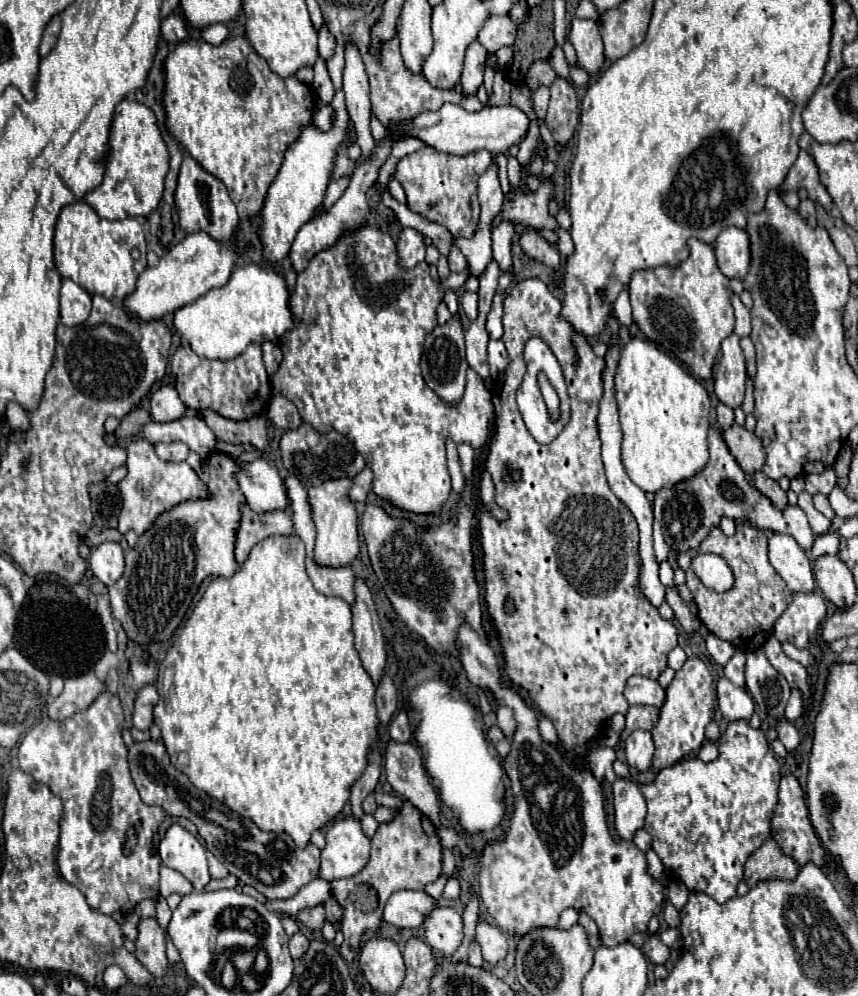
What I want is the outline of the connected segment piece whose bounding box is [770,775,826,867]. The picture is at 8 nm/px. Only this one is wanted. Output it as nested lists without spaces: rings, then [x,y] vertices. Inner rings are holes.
[[[788,775],[788,777],[782,777],[780,781],[780,791],[778,791],[778,805],[774,809],[774,817],[770,821],[770,829],[772,829],[772,837],[774,841],[782,847],[782,851],[790,857],[794,857],[800,865],[802,863],[816,863],[818,867],[824,865],[824,859],[826,859],[826,853],[814,833],[814,827],[810,823],[810,817],[808,817],[808,807],[804,803],[804,795],[802,795],[802,789],[798,785],[798,781]]]

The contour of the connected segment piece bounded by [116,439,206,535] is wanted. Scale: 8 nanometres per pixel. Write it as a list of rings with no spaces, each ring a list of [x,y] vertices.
[[[134,439],[128,443],[126,467],[128,467],[126,477],[116,485],[122,495],[122,509],[118,515],[120,533],[126,533],[132,529],[136,531],[136,535],[142,535],[154,523],[154,519],[162,511],[168,511],[170,507],[174,507],[174,503],[180,503],[182,499],[196,499],[206,495],[204,483],[198,479],[198,475],[186,461],[182,463],[162,461],[156,455],[154,445],[146,439]]]

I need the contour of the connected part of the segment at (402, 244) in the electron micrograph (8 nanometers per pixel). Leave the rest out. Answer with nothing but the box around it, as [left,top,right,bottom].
[396,229,426,269]

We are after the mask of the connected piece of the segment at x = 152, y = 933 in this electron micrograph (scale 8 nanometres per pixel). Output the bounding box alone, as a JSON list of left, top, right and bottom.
[134,917,168,977]

